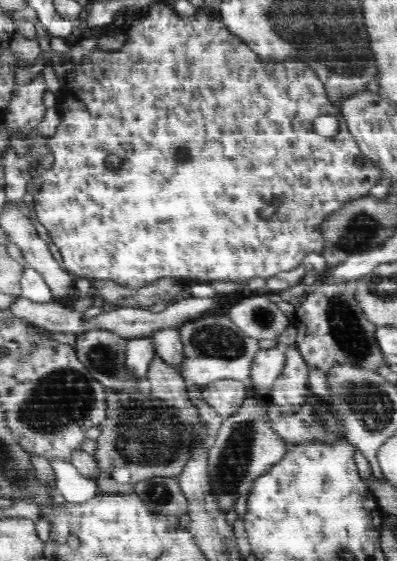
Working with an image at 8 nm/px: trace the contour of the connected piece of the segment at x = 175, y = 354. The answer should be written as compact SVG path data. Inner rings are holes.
M162 328L156 330L150 338L158 357L160 357L164 363L170 365L174 371L182 375L181 367L185 362L185 355L179 330Z

